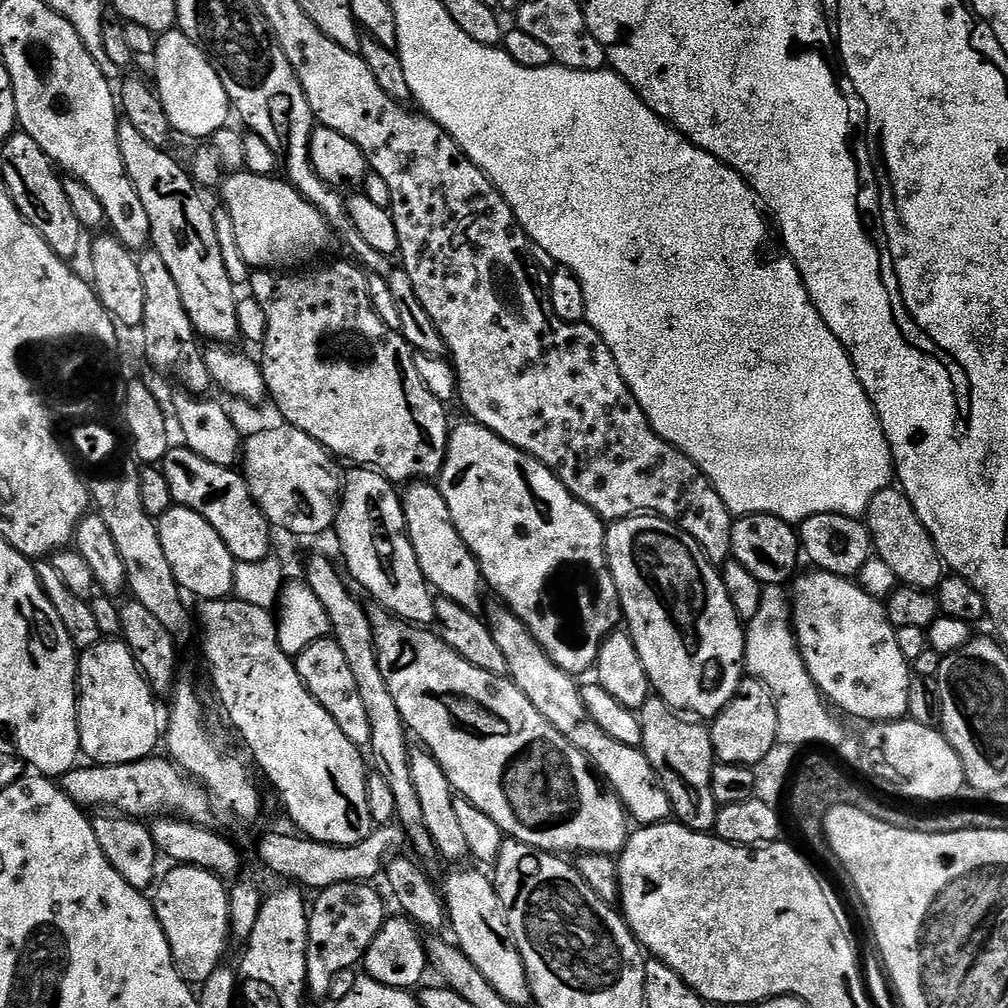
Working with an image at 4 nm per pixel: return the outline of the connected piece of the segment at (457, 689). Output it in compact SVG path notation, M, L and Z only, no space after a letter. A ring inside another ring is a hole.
M379 606L373 607L373 609L368 612L368 618L372 624L378 666L382 670L382 678L386 678L386 690L390 690L390 694L394 694L394 702L398 706L398 714L402 714L405 728L415 739L416 736L420 739L417 741L432 753L438 766L442 766L452 791L457 796L466 797L474 806L478 806L478 810L482 810L482 814L494 818L494 822L498 822L505 837L518 842L526 842L530 846L542 849L543 852L553 854L576 852L575 854L615 857L624 849L624 843L627 842L630 835L630 827L628 828L630 817L625 812L624 804L620 801L619 796L611 790L605 791L602 787L601 777L594 771L586 754L582 754L582 750L578 750L578 746L570 746L570 742L566 742L566 738L562 738L562 734L558 734L558 730L554 730L554 726L550 726L550 722L546 722L546 718L542 718L542 714L538 714L538 710L534 710L530 698L526 698L526 694L522 694L522 690L518 690L518 686L512 683L511 679L486 674L486 670L478 670L478 666L470 666L470 662L466 662L466 658L458 655L445 640L440 639L435 631L401 620L400 617L393 616L391 612L385 612Z

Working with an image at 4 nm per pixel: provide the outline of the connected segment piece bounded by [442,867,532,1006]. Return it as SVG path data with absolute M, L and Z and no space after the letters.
M475 867L464 868L461 872L452 872L448 881L442 884L442 895L448 909L448 924L455 943L464 951L466 958L482 970L486 982L506 998L513 1006L529 1003L532 1000L532 989L528 982L526 966L522 954L512 937L508 918L500 906L496 885L488 880Z

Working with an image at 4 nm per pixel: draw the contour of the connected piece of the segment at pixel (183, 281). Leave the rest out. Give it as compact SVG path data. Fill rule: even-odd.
M126 119L120 120L118 130L118 146L122 150L122 162L126 166L128 176L134 182L134 190L138 190L138 198L142 198L142 206L146 206L146 214L150 218L152 227L151 247L166 262L174 283L178 286L178 294L182 294L182 306L186 306L186 314L190 314L192 327L201 337L209 336L212 342L231 345L232 339L240 336L238 326L237 285L233 284L230 274L226 270L226 262L222 262L222 246L218 246L218 234L212 217L213 209L204 205L204 200L196 196L198 185L190 175L189 169L184 168L171 156L171 151L150 146L134 126Z

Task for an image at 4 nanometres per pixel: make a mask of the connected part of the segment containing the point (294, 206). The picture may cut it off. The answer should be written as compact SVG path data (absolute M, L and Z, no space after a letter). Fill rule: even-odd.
M247 170L231 173L227 178L222 206L230 214L230 222L234 222L234 238L238 238L238 250L242 250L249 269L296 270L311 265L308 263L322 255L334 240L323 214L287 180L255 176Z

